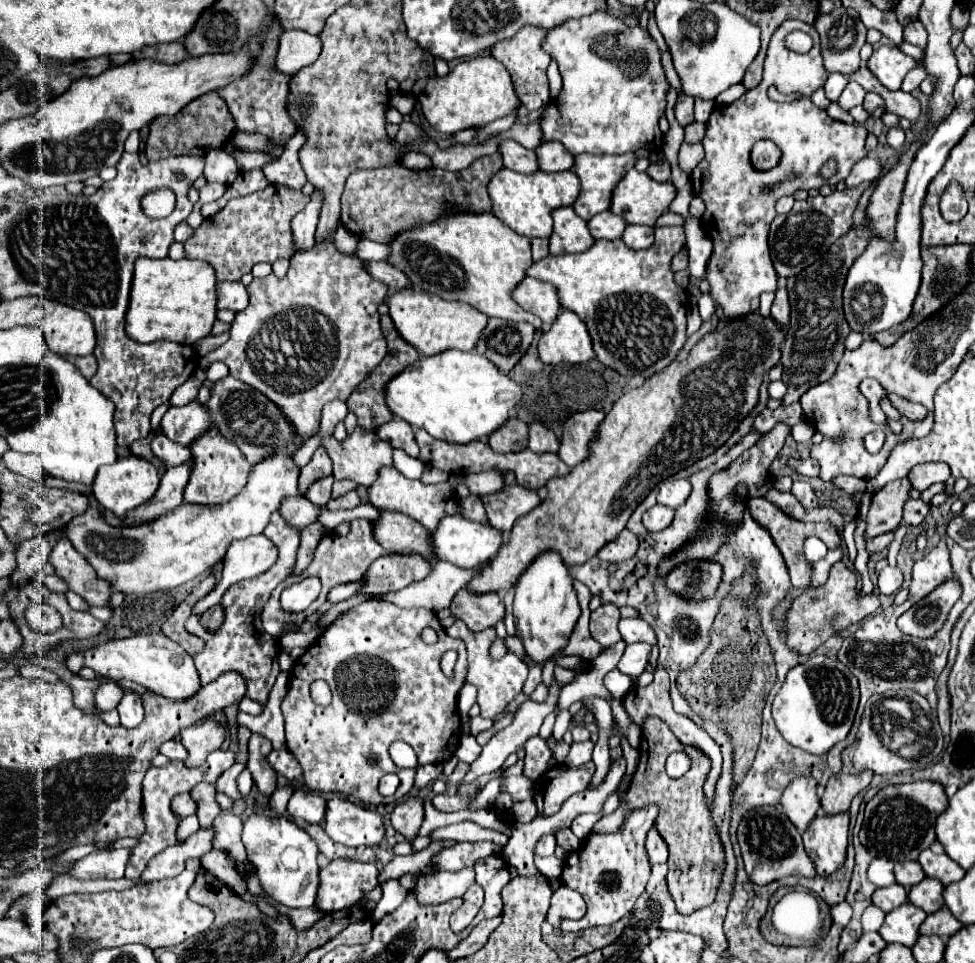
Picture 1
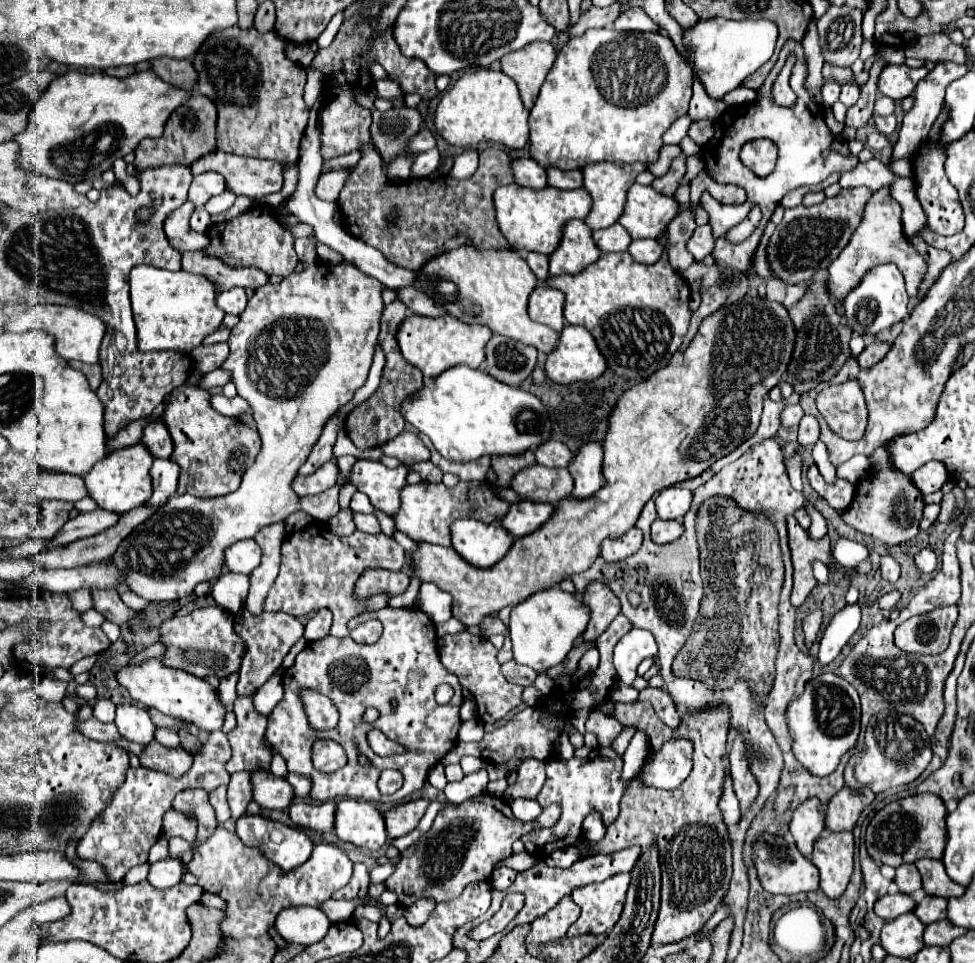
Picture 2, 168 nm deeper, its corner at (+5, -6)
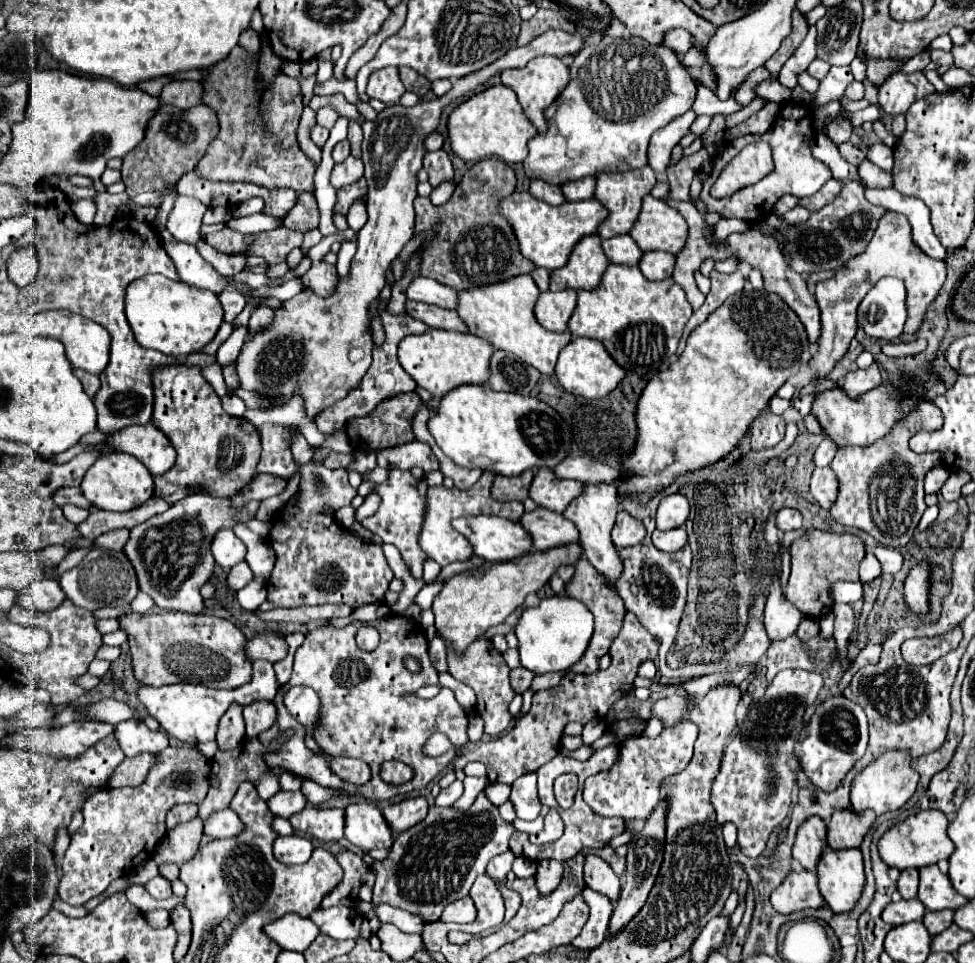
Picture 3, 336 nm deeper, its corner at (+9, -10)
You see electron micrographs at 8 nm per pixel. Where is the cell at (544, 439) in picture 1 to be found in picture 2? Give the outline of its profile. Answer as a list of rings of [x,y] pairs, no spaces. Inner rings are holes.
[[[548,440],[536,450],[536,462],[548,468],[568,468],[572,458],[574,458],[574,452],[566,444],[556,440]]]

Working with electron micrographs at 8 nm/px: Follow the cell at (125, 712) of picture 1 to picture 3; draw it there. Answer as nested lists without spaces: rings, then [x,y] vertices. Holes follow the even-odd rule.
[[[136,718],[118,722],[114,730],[114,738],[118,740],[122,752],[128,758],[144,754],[144,752],[158,754],[164,748],[168,748],[168,736],[164,732],[150,730],[144,724],[144,720],[136,720]]]

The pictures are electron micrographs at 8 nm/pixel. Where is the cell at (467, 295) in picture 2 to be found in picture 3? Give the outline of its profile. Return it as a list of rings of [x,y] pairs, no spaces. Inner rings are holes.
[[[520,274],[514,278],[508,278],[504,282],[476,286],[470,290],[458,292],[458,304],[456,314],[464,320],[470,334],[476,334],[484,340],[488,340],[492,346],[512,352],[530,366],[538,368],[542,374],[554,374],[554,364],[558,358],[558,352],[572,340],[570,332],[548,332],[542,328],[534,318],[534,304],[540,290],[534,284],[534,280],[528,274]]]

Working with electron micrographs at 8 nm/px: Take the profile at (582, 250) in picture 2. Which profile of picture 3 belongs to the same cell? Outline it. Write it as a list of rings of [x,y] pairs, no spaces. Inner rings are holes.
[[[596,234],[580,238],[574,246],[566,266],[550,272],[550,290],[566,290],[566,288],[594,288],[600,282],[602,270],[608,266],[608,258],[602,254],[600,238]]]

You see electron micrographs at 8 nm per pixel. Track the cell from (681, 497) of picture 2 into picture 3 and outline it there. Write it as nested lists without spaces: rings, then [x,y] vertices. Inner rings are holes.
[[[670,494],[664,496],[658,504],[658,512],[656,512],[656,528],[658,530],[672,530],[678,528],[686,522],[690,514],[690,504],[686,500],[684,494]]]

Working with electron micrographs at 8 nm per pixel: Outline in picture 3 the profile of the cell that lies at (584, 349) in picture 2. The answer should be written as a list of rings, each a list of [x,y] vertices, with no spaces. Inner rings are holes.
[[[572,338],[558,356],[554,376],[558,378],[558,384],[566,392],[594,400],[594,398],[604,398],[608,392],[612,392],[618,386],[618,382],[624,378],[624,370],[610,358],[610,354],[604,350],[600,342],[590,338]]]

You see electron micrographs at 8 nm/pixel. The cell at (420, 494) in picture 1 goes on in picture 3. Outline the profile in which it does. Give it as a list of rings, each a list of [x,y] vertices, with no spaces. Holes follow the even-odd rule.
[[[484,472],[482,478],[470,488],[470,490],[458,490],[458,488],[444,488],[444,486],[434,486],[428,490],[426,494],[426,510],[424,510],[424,520],[422,520],[422,528],[420,528],[420,548],[428,554],[428,558],[436,560],[440,566],[452,564],[456,560],[468,560],[472,558],[472,548],[468,546],[466,538],[462,534],[458,534],[452,528],[452,520],[454,518],[462,518],[462,516],[478,516],[478,514],[494,514],[494,516],[504,516],[512,522],[518,522],[520,516],[524,514],[524,508],[520,502],[496,502],[490,498],[490,486],[492,486],[494,474],[492,472]]]

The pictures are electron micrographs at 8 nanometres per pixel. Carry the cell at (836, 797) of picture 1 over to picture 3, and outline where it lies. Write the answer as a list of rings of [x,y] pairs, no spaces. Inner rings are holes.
[[[850,808],[836,810],[828,822],[828,844],[834,850],[858,848],[864,834],[872,828],[876,814],[872,810],[854,812]]]

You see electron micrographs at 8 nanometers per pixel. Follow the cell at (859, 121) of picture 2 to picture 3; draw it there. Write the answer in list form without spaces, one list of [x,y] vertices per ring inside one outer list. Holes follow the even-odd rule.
[[[840,116],[838,120],[831,122],[826,127],[828,137],[838,146],[846,140],[850,140],[852,136],[852,122],[844,116]]]

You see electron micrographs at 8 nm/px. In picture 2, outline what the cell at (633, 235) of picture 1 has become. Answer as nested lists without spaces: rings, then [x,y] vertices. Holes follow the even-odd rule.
[[[634,240],[630,244],[628,252],[640,264],[656,264],[664,254],[664,250],[662,250],[658,240]]]

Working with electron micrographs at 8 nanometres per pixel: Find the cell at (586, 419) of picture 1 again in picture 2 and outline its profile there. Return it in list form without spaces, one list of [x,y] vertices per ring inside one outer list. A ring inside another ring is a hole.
[[[588,442],[576,454],[572,464],[568,466],[574,478],[574,492],[572,496],[578,500],[592,498],[604,486],[602,474],[602,446],[596,442]]]

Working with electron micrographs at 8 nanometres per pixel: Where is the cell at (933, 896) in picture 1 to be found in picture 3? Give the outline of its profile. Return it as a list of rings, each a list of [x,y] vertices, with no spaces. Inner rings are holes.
[[[938,910],[938,912],[926,912],[922,922],[926,926],[926,930],[934,936],[940,934],[942,930],[946,930],[952,924],[952,910]]]

